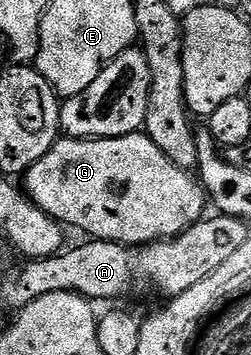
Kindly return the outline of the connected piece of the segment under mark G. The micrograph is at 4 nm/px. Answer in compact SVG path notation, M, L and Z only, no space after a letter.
M144 132L117 138L61 137L50 152L38 160L38 164L26 171L22 186L33 204L42 208L42 212L46 212L55 222L85 230L89 239L121 242L124 246L147 246L150 242L173 238L206 214L203 185L189 171L172 163Z

